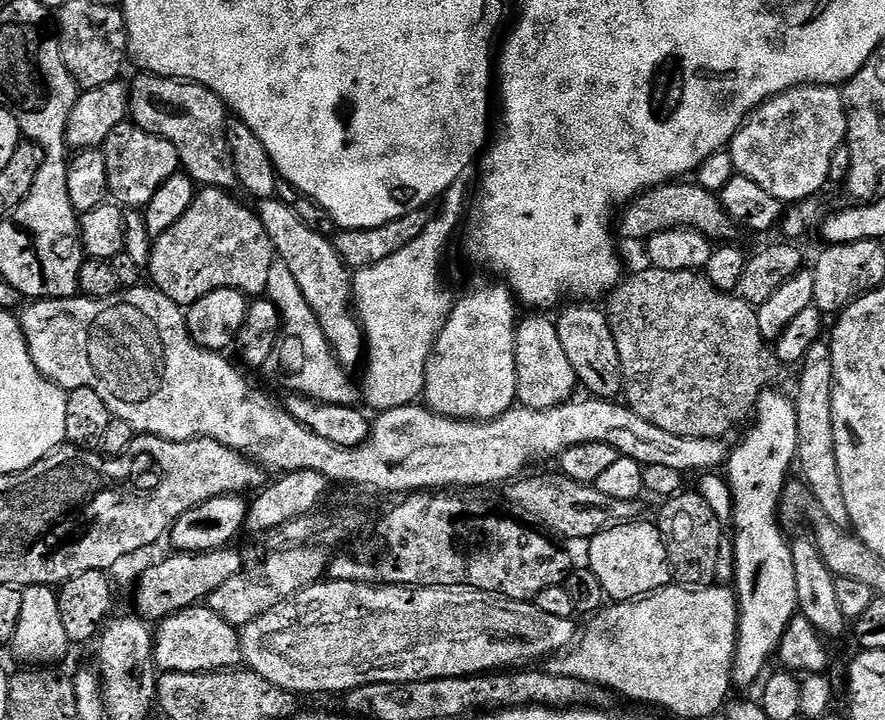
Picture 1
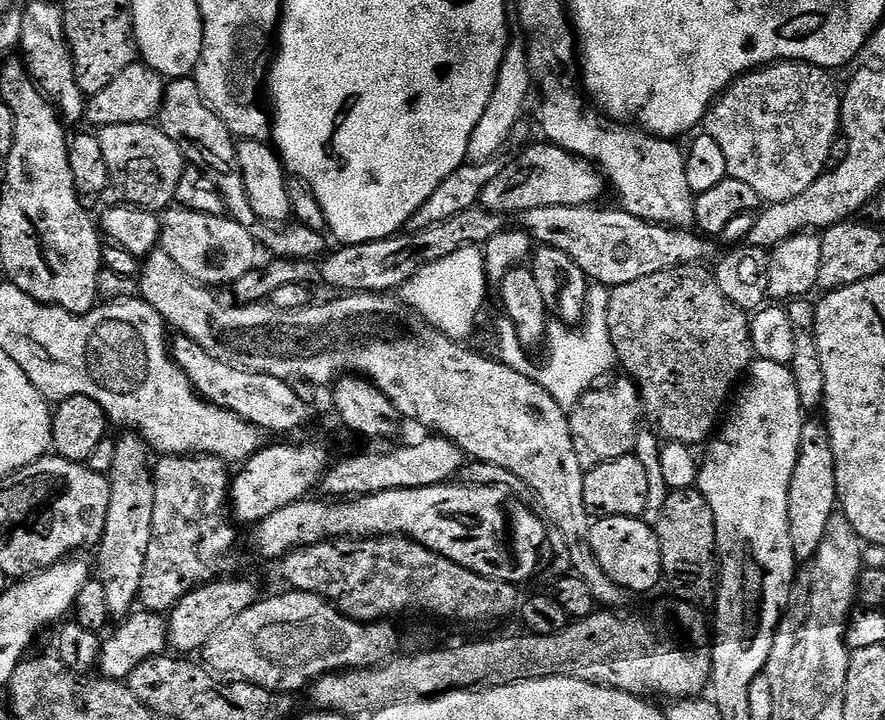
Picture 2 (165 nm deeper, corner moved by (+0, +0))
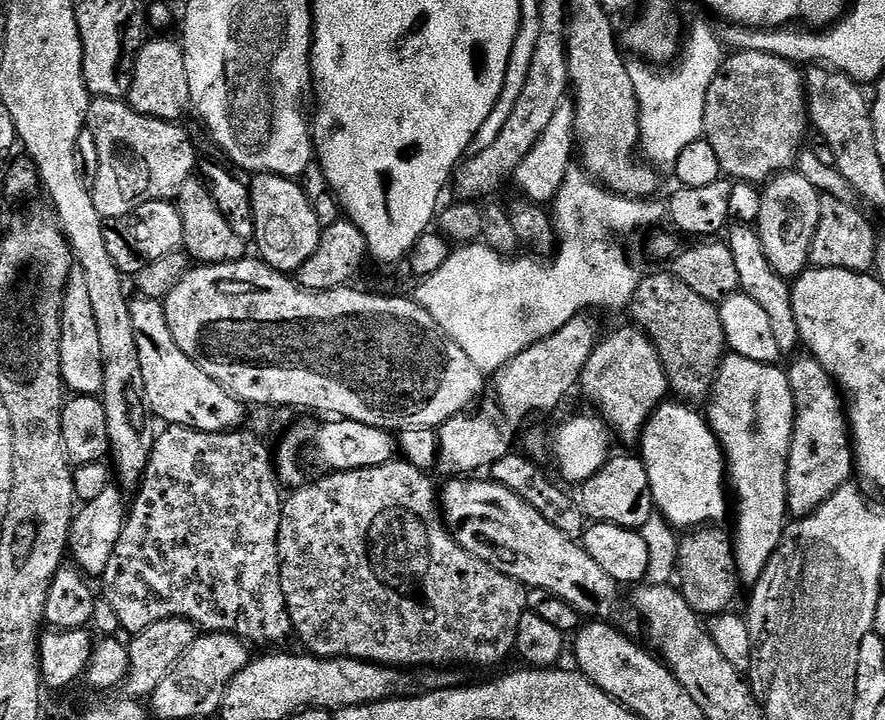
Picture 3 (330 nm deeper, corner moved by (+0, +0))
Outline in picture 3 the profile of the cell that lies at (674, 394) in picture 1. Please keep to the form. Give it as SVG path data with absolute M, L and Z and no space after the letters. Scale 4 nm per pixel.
M667 271L664 272L656 272L653 276L645 275L643 279L641 279L640 285L638 286L638 290L636 291L635 296L632 298L632 302L630 305L630 313L632 312L632 316L634 319L635 327L647 332L648 337L652 339L652 345L658 350L658 354L660 355L660 361L664 363L664 369L666 370L666 374L668 375L668 382L673 393L677 392L677 397L683 398L688 402L696 402L692 400L700 400L703 401L705 397L707 397L708 393L712 390L712 384L716 381L716 371L720 368L720 361L724 359L726 355L726 345L724 342L724 327L722 326L722 322L720 321L720 314L717 308L717 305L713 303L711 300L707 300L704 297L700 297L698 294L694 292L690 288L690 286L684 284L682 281L678 279L678 277L673 274L669 274Z

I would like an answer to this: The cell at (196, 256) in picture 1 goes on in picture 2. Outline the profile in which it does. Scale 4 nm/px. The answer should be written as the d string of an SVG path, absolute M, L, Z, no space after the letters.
M172 206L160 216L160 243L190 280L201 286L232 286L248 271L257 267L258 243L251 231L243 228L227 215L198 214L179 206Z

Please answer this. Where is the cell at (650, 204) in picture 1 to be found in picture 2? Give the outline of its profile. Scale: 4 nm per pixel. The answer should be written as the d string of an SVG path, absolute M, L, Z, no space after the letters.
M539 142L520 152L482 190L480 204L487 212L499 212L505 218L542 206L599 205L604 196L606 177L595 164L562 150L556 144Z

